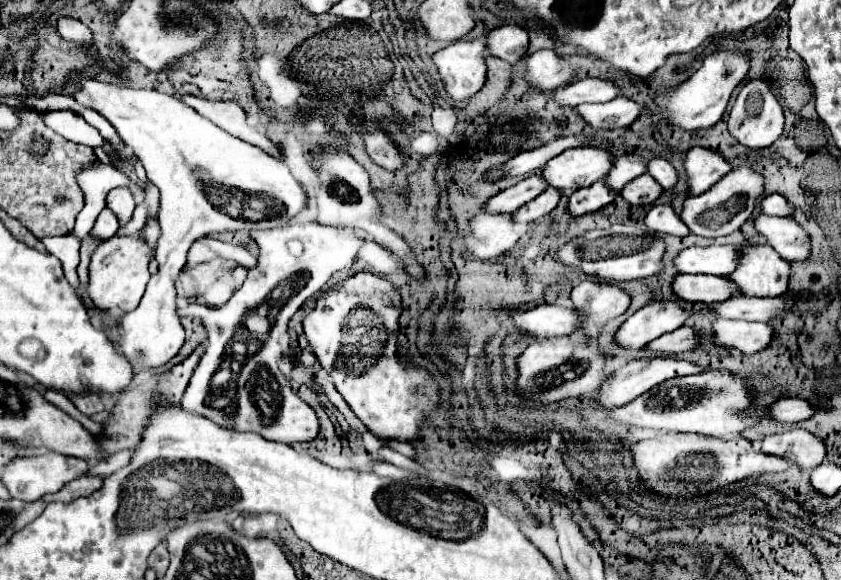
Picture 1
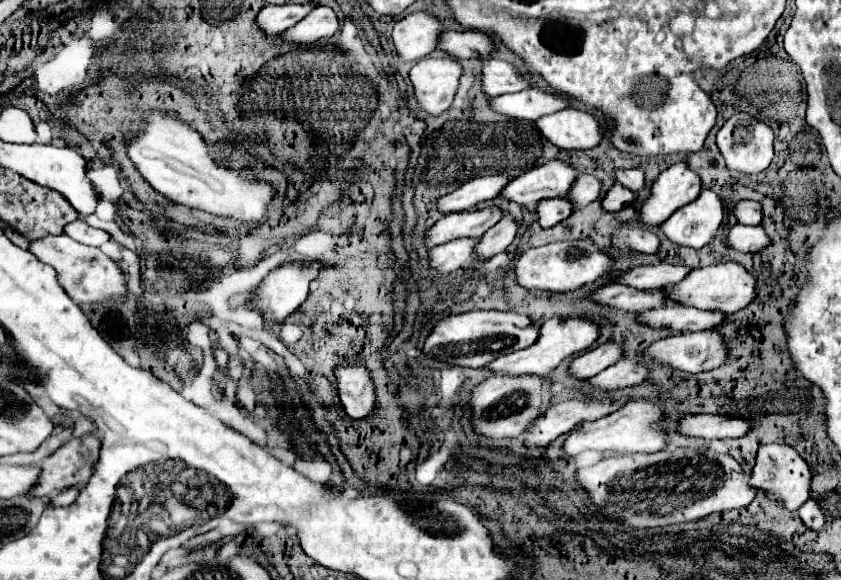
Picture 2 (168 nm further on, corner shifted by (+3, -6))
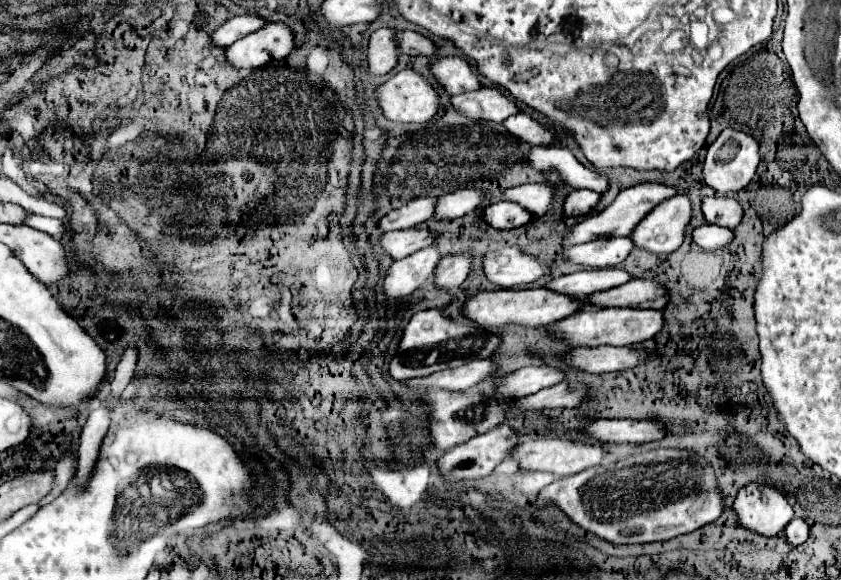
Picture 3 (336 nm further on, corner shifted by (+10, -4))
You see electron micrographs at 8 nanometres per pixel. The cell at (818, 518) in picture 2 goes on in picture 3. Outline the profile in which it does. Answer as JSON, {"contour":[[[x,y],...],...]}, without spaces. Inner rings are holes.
{"contour":[[[793,518],[793,522],[785,528],[785,540],[789,546],[799,546],[807,540],[809,526],[801,518]]]}

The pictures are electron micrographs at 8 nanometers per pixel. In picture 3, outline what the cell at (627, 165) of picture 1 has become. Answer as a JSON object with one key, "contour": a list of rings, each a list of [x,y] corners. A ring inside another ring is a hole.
{"contour":[[[523,184],[523,186],[507,188],[503,192],[501,200],[515,202],[521,208],[525,208],[527,212],[531,212],[533,216],[543,216],[551,204],[553,192],[555,190],[551,186],[545,186],[545,184]]]}

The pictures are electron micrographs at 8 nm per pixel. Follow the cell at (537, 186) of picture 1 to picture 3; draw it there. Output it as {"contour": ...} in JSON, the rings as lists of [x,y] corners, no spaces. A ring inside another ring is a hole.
{"contour":[[[407,228],[407,230],[395,230],[395,232],[383,234],[383,238],[379,240],[379,246],[393,260],[401,260],[401,258],[413,254],[415,250],[431,246],[435,242],[435,238],[437,238],[437,234],[431,230]]]}

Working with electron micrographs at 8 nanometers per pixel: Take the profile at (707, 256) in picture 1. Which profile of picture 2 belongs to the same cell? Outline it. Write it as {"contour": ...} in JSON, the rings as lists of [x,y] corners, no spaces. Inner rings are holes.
{"contour":[[[656,264],[656,266],[634,266],[628,270],[620,282],[634,286],[634,288],[672,288],[680,280],[690,274],[692,268],[688,266],[674,266],[674,264]]]}

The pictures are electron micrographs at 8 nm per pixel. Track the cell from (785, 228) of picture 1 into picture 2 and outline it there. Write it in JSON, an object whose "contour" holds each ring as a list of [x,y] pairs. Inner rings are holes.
{"contour":[[[736,224],[728,232],[728,244],[740,252],[760,252],[770,246],[770,236],[762,226]]]}

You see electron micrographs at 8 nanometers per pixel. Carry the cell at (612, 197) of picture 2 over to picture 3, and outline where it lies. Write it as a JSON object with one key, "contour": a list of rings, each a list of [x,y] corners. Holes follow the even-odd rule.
{"contour":[[[573,190],[565,196],[563,200],[563,214],[565,216],[585,216],[587,212],[591,212],[595,208],[595,204],[599,202],[599,194],[593,190]]]}

